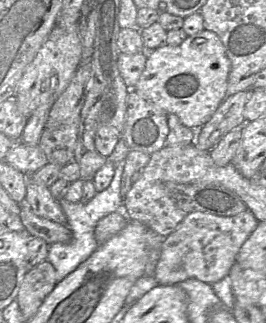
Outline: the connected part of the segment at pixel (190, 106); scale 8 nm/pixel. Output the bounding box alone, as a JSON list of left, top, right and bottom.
[134,31,231,128]

